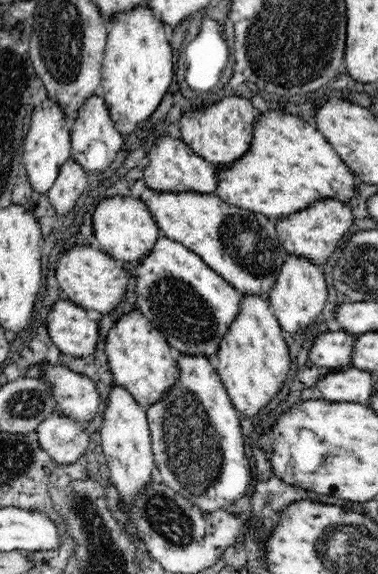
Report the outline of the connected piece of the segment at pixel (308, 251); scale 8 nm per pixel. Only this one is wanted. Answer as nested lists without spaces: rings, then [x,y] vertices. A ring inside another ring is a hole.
[[[318,200],[307,209],[278,219],[275,224],[281,245],[289,255],[304,257],[314,265],[322,267],[330,260],[342,238],[348,234],[354,215],[351,207],[336,200]]]

